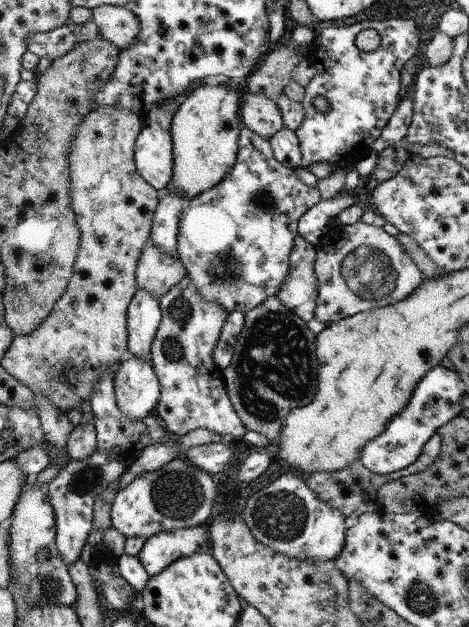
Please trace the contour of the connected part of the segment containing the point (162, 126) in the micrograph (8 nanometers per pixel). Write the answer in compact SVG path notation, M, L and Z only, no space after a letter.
M207 80L190 84L190 88L182 94L182 97L172 98L172 102L168 100L166 104L162 104L162 106L158 106L158 108L152 108L152 110L146 112L145 117L143 117L143 131L139 136L138 142L135 144L135 164L140 176L156 190L166 188L172 180L174 158L172 158L172 138L169 132L172 116L181 104L181 101L188 96L188 92L194 90L194 88L199 88L203 83L207 83Z

